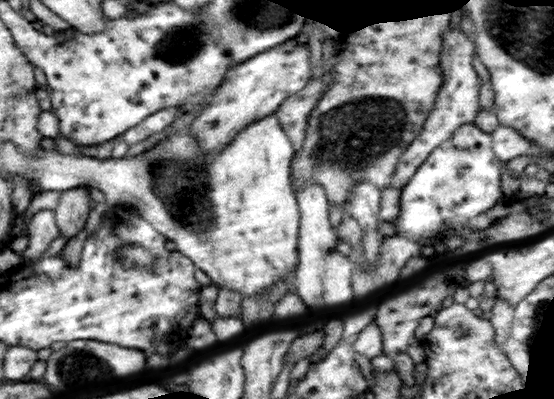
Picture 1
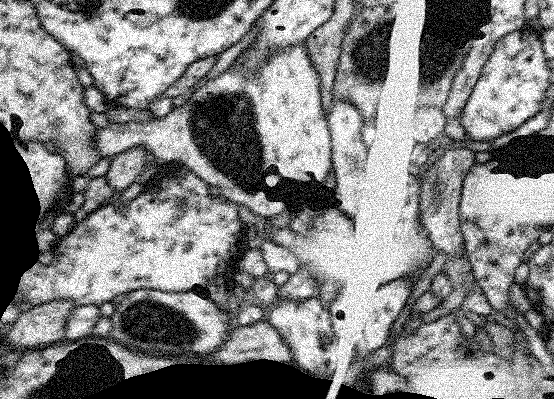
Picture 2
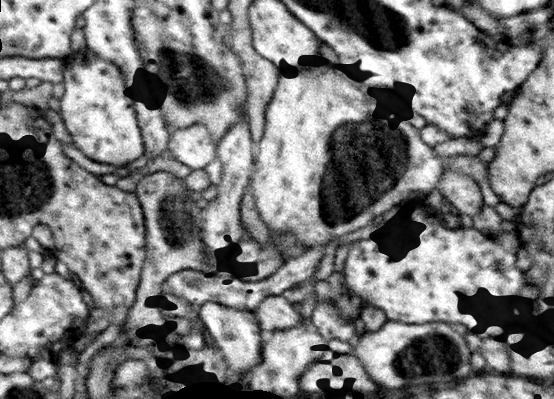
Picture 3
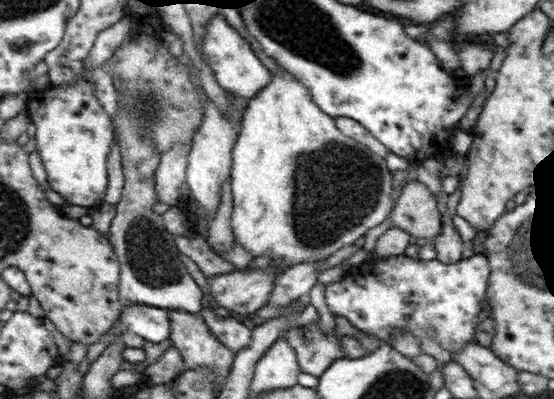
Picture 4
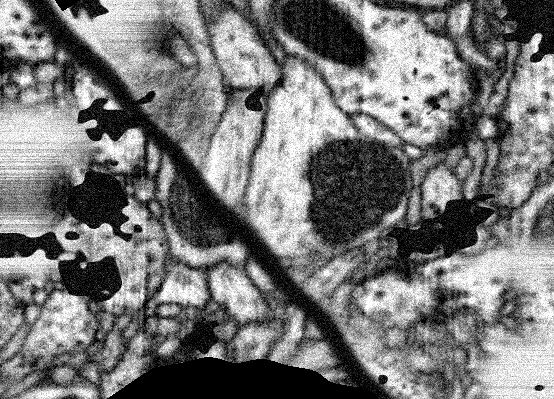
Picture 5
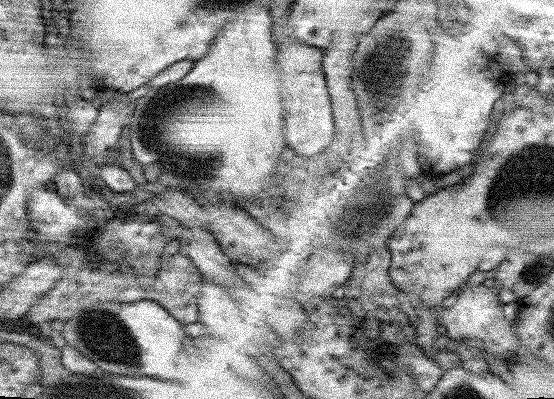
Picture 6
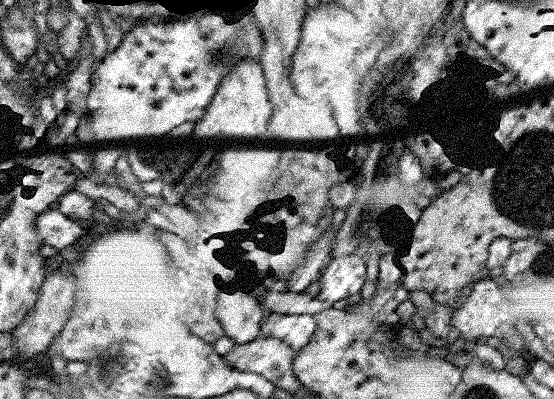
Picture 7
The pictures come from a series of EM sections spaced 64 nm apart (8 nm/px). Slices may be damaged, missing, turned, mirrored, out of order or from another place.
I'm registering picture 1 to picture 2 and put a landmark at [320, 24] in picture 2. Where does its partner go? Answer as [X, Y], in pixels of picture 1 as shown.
[294, 93]

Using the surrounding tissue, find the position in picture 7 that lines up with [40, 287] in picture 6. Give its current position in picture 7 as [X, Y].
[51, 319]

